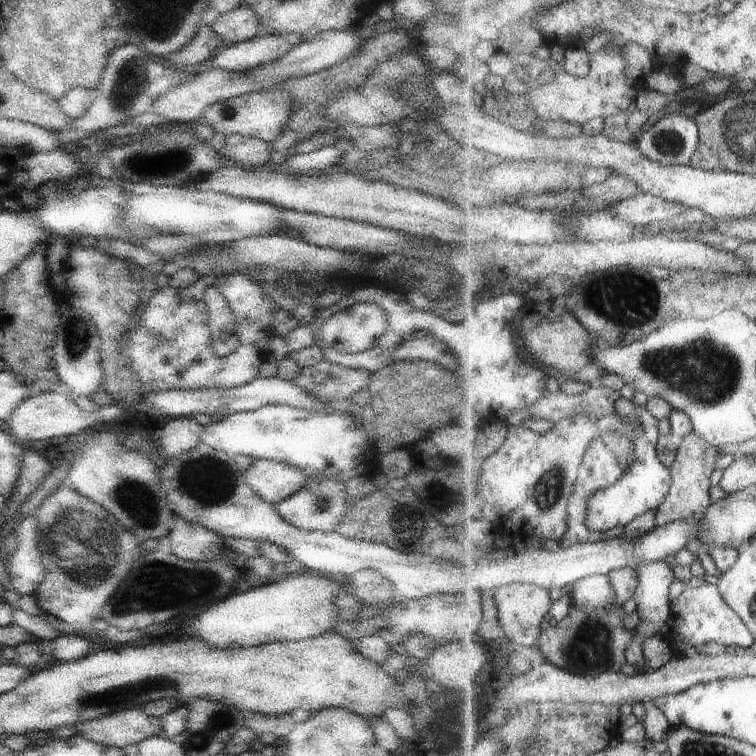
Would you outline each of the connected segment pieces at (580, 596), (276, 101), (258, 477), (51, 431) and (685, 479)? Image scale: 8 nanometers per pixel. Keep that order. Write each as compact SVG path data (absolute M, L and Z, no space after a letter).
M600 574L582 578L576 582L572 593L574 602L584 602L584 606L602 608L608 602L618 599L618 594L610 576Z
M286 90L279 93L255 91L212 104L202 118L212 126L215 133L225 137L240 134L272 143L288 126L292 118L292 104L294 98Z
M273 459L255 460L243 474L250 488L274 505L297 494L308 478L300 468Z
M61 389L29 396L16 410L10 420L8 420L9 433L18 441L18 444L30 441L44 441L54 437L77 435L82 436L90 431L90 420L92 417L82 410L71 398L67 391Z
M695 431L692 436L686 438L678 452L677 459L671 466L673 489L666 501L661 505L661 509L656 511L656 529L678 521L700 522L706 516L706 510L713 506L713 501L710 497L710 488L712 487L710 478L716 472L716 464L718 464L720 456L723 455L722 452Z

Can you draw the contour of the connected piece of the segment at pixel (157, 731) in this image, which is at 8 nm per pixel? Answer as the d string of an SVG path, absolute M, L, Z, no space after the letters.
M139 707L76 722L73 726L77 733L90 741L120 749L125 749L130 744L140 745L150 736L165 735L162 718L153 718Z

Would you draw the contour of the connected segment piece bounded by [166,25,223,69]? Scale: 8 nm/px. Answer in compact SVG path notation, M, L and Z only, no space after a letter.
M202 26L194 39L178 52L167 55L166 58L180 69L186 66L201 65L214 57L214 54L223 47L222 38L210 26Z

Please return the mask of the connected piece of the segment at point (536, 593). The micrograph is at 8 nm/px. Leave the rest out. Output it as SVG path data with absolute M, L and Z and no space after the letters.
M516 582L502 586L490 594L491 618L502 624L502 632L510 636L510 640L518 642L523 646L530 646L530 649L540 650L540 636L544 633L542 622L550 619L550 608L553 608L554 602L550 596L550 588L539 586L535 583Z

